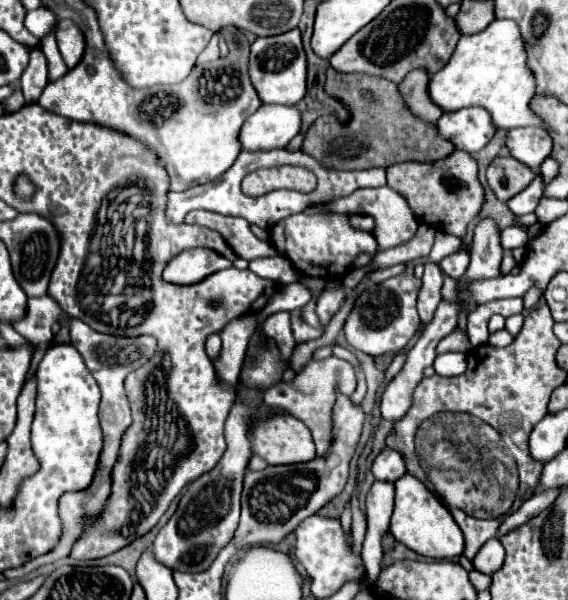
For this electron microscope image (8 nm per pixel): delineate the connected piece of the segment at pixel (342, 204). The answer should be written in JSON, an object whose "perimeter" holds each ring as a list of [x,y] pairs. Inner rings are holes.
{"perimeter":[[[381,187],[381,189],[357,189],[357,193],[353,193],[353,195],[342,197],[329,203],[309,206],[304,212],[311,215],[313,212],[321,212],[325,207],[330,208],[335,213],[346,215],[361,213],[375,217],[375,221],[381,223],[381,231],[377,231],[379,249],[389,249],[389,247],[395,247],[395,245],[401,245],[401,243],[409,241],[409,237],[413,237],[413,233],[417,231],[417,225],[419,225],[415,213],[407,205],[407,201],[399,193],[395,193],[393,189],[389,189],[389,187]]]}

